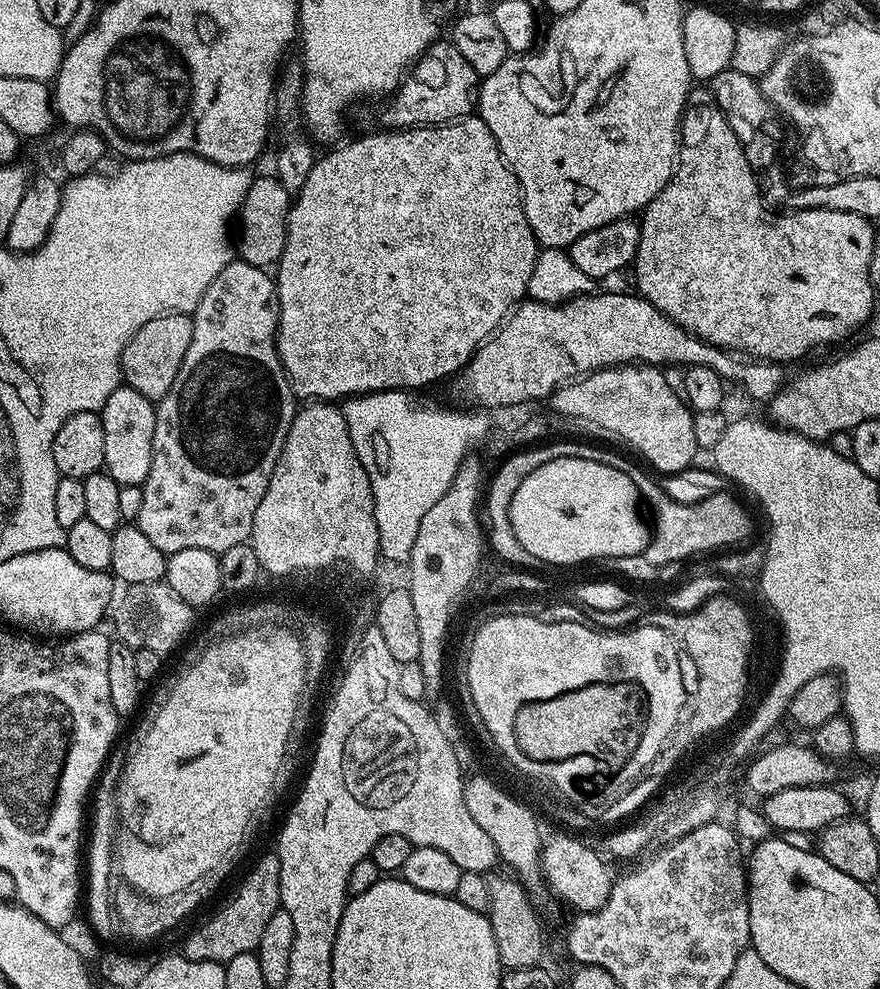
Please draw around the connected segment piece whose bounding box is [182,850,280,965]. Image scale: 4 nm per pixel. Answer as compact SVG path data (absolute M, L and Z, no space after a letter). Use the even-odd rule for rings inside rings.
M275 851L268 853L248 872L248 877L240 884L236 897L229 904L224 904L201 928L196 928L184 940L182 955L187 960L227 964L230 958L238 954L255 952L262 938L262 929L266 922L280 908L280 860Z

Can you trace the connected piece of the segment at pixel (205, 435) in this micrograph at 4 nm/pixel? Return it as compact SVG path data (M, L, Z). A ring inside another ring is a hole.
M233 258L206 286L196 311L191 313L192 337L190 350L186 350L186 358L182 358L182 366L178 366L178 378L174 378L174 386L170 386L167 394L156 404L156 421L154 422L154 442L152 443L152 461L150 474L146 474L142 492L141 510L134 523L137 528L166 554L178 550L210 550L214 553L230 550L230 546L238 546L251 541L254 514L258 510L258 502L262 502L262 494L266 494L266 486L270 486L270 478L274 474L274 466L282 454L282 446L286 442L286 434L292 425L292 419L298 411L298 400L292 391L292 382L284 372L284 364L276 350L276 331L280 321L280 303L276 297L275 279L265 269L250 266L250 262Z

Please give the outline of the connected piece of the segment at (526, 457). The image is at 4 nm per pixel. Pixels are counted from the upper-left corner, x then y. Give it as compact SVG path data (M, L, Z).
M560 438L555 442L541 442L535 446L524 446L513 456L508 456L500 464L500 469L492 476L492 481L486 484L486 502L488 498L488 522L486 518L486 540L492 548L508 564L529 564L533 563L533 558L525 548L518 542L518 538L512 529L512 523L508 517L508 507L512 501L512 495L526 482L526 478L538 466L546 466L548 460L553 460L555 456L574 456L577 455L575 439Z

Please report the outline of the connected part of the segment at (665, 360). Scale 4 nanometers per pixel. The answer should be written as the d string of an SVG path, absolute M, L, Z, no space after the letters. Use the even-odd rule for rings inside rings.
M603 290L590 296L576 296L564 304L543 304L537 300L525 299L505 319L503 325L477 348L471 360L459 373L458 381L460 380L460 388L464 391L465 398L472 403L469 405L479 406L484 410L512 408L515 404L528 404L531 400L547 401L557 388L562 388L579 377L587 376L589 372L597 372L600 368L615 368L622 364L710 366L718 370L718 374L726 382L737 380L738 383L744 384L744 392L750 399L764 400L763 402L771 401L786 383L785 369L781 365L774 364L771 360L737 358L731 351L718 348L715 344L707 344L700 337L678 326L643 296L639 294L631 296L628 292L603 292Z

